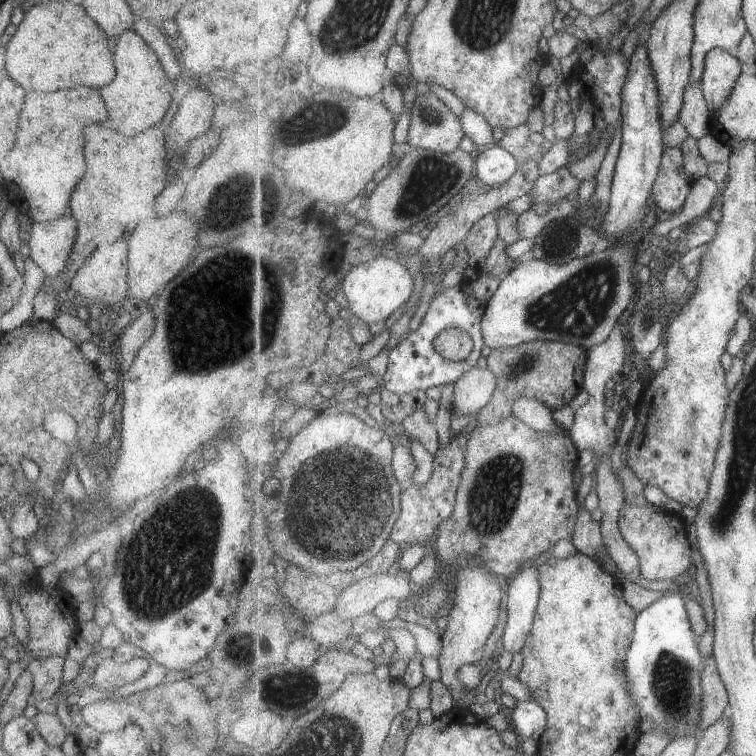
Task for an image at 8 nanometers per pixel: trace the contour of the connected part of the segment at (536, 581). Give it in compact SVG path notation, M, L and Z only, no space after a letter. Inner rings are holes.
M526 566L508 581L507 588L507 623L501 641L505 649L516 654L525 646L533 628L542 591L540 570Z

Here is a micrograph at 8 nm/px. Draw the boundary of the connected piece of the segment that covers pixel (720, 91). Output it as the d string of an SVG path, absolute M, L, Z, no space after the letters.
M723 48L708 52L705 61L702 89L713 114L724 106L741 76L741 61Z

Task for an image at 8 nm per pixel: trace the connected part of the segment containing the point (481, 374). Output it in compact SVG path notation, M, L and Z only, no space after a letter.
M473 367L468 373L465 373L454 384L452 403L454 418L460 415L465 416L465 414L471 414L473 418L477 416L478 412L485 408L488 402L491 402L497 388L497 383L498 378L488 368Z

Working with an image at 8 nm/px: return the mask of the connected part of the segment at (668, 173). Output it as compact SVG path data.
M666 147L664 158L653 187L651 200L663 212L679 212L685 206L692 191L693 178L684 168L684 150L682 147Z

